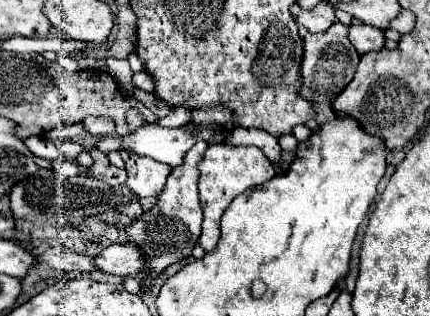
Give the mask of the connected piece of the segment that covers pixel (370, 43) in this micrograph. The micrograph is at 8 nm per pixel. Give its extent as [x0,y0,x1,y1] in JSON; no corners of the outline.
[348,24,386,54]

